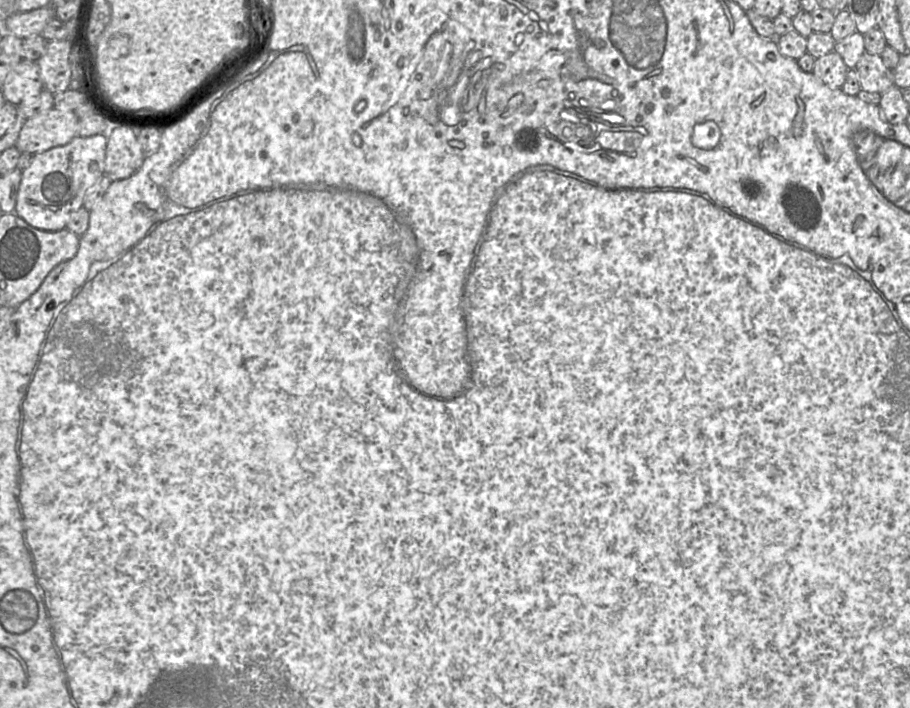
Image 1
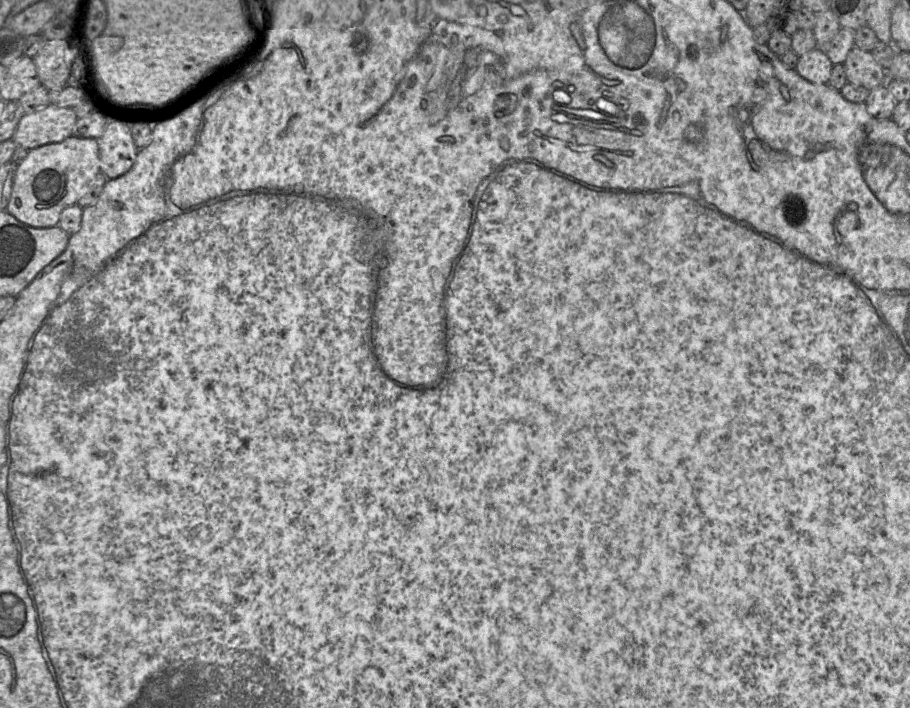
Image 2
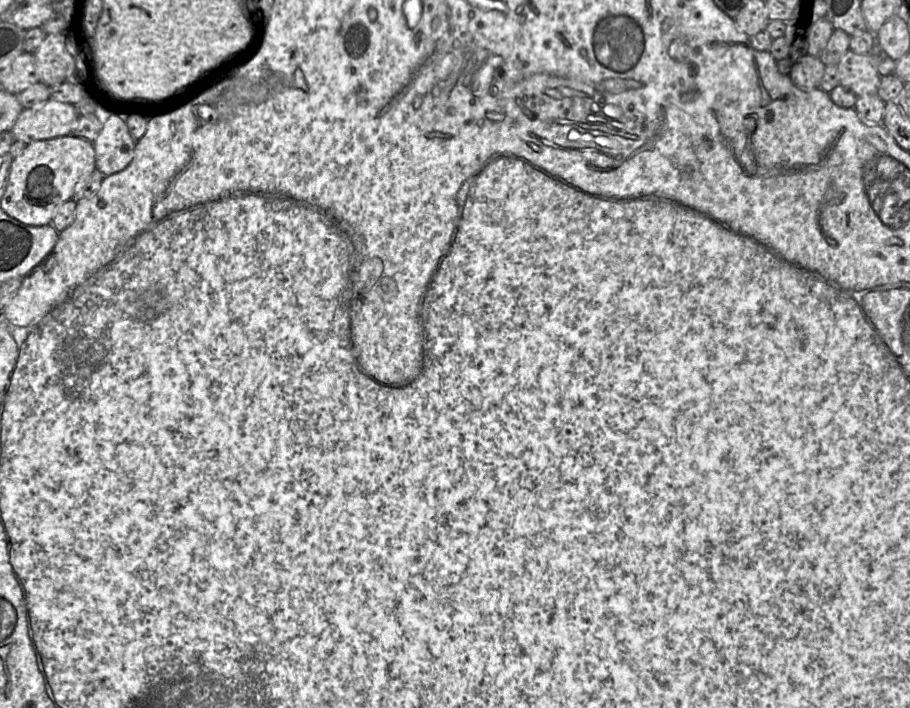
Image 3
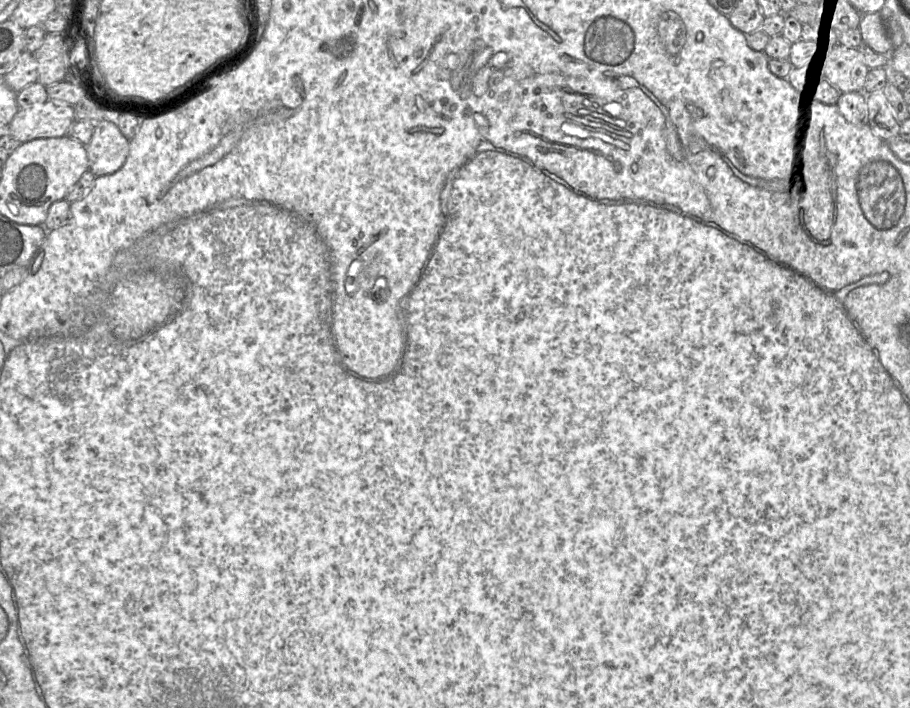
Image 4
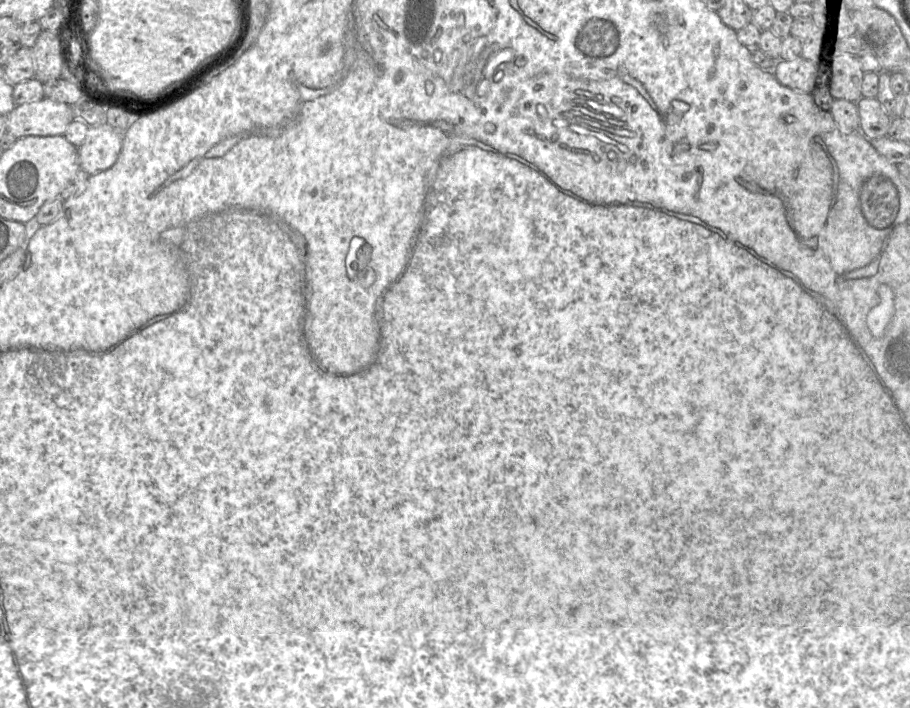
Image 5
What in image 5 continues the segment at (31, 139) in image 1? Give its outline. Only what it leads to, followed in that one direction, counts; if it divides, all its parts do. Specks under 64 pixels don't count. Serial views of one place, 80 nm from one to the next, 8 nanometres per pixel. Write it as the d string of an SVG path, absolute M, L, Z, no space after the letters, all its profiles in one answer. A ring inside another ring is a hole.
M50 98L16 106L7 116L7 131L17 139L27 136L63 136L75 119L73 107Z

